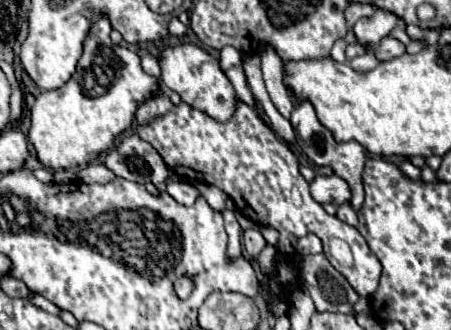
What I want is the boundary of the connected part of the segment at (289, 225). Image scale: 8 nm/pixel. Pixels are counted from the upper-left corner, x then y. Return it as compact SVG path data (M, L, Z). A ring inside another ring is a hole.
M185 102L173 106L169 114L153 120L147 126L139 126L139 136L147 140L165 158L167 166L183 180L195 182L201 178L207 184L221 188L237 206L237 210L255 224L271 226L279 232L275 244L277 252L291 258L297 248L297 240L309 232L315 232L323 248L329 248L329 236L337 236L351 246L353 266L341 266L331 254L327 256L331 264L347 278L359 296L369 296L377 290L381 276L381 262L369 250L365 238L355 226L341 222L337 216L329 216L321 204L317 204L309 194L307 180L299 174L297 156L291 148L263 122L259 112L245 102L239 102L237 112L225 124L215 122L205 112L199 112Z

